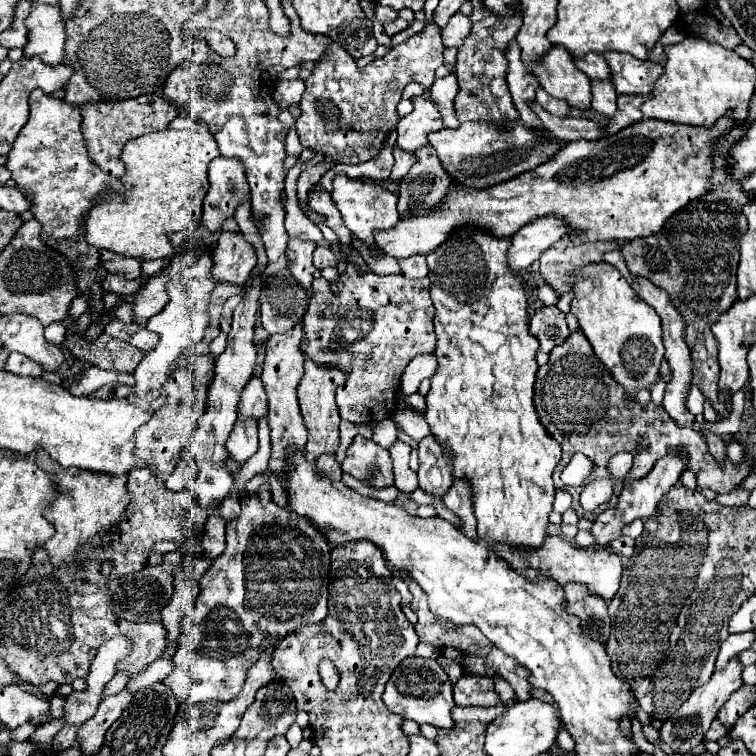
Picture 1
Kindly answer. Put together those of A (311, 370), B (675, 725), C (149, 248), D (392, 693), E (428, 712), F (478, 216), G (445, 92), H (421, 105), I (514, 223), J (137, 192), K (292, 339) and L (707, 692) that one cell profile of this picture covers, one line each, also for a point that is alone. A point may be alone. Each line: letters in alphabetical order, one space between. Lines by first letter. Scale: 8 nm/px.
A
B L
C J
D E
F I
G
H
K

